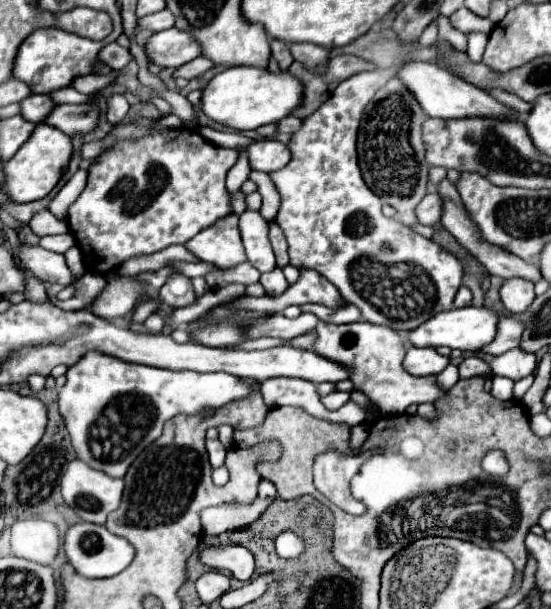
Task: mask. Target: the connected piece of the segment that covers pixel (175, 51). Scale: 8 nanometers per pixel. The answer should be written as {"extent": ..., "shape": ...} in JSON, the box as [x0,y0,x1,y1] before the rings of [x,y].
{"extent":[144,28,200,68],"shape":[[[168,28],[168,30],[152,34],[144,46],[144,52],[148,62],[160,68],[178,68],[190,62],[188,58],[192,60],[198,58],[200,56],[198,48],[200,48],[198,42],[192,40],[186,32]]]}

